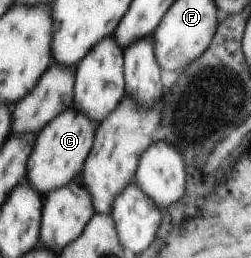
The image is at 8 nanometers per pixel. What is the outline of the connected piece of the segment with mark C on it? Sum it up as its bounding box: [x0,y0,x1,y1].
[25,112,99,192]

